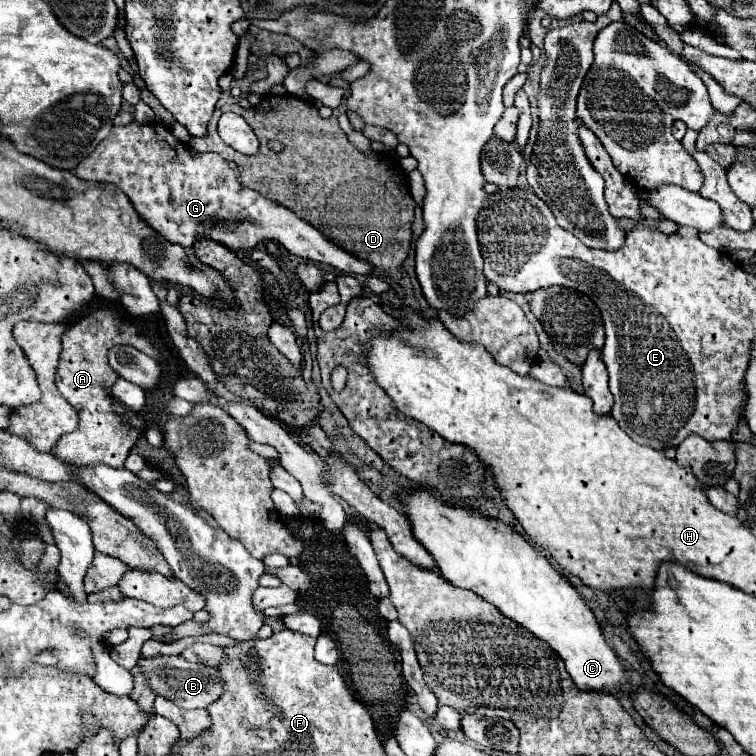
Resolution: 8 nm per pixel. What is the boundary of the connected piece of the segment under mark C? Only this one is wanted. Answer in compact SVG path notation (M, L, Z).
M423 489L415 491L407 495L403 505L407 507L407 517L413 523L415 537L433 555L441 575L455 587L469 589L477 593L479 597L483 597L485 601L493 603L505 617L517 621L519 625L529 629L535 637L543 639L553 651L561 655L561 659L565 661L567 673L571 675L573 683L579 689L609 693L611 689L621 689L625 685L625 667L621 665L619 657L609 647L609 643L605 641L603 631L593 611L585 605L577 589L559 571L555 571L553 565L545 561L545 557L533 545L525 541L525 537L515 533L509 525L503 525L495 519L485 517L477 509L445 505L431 491L423 491Z

